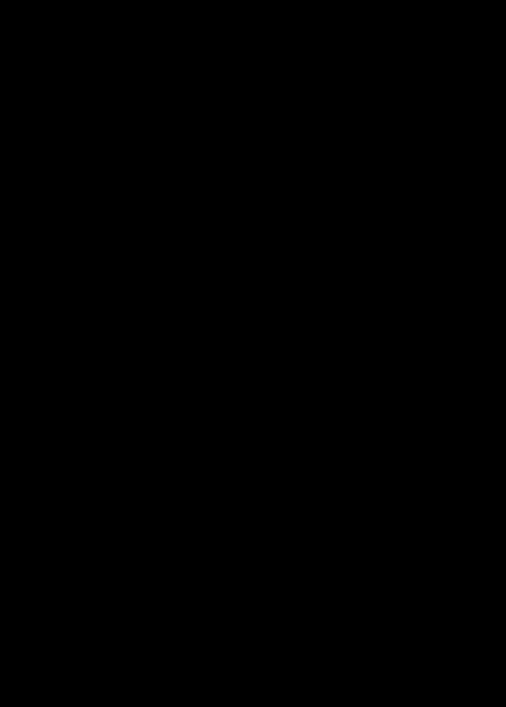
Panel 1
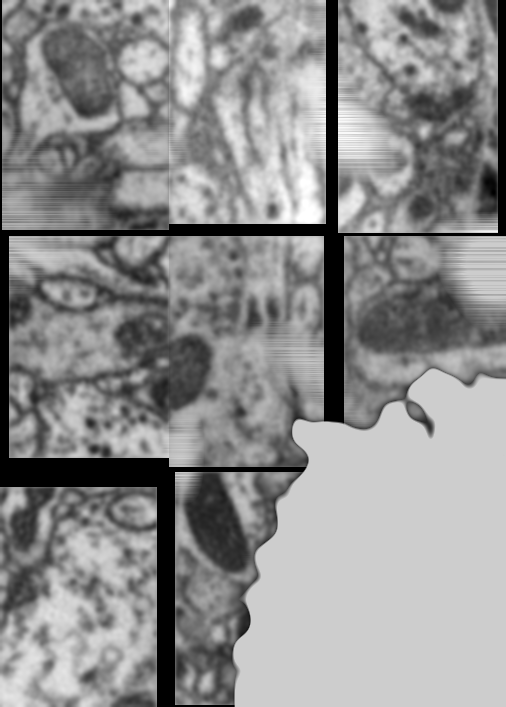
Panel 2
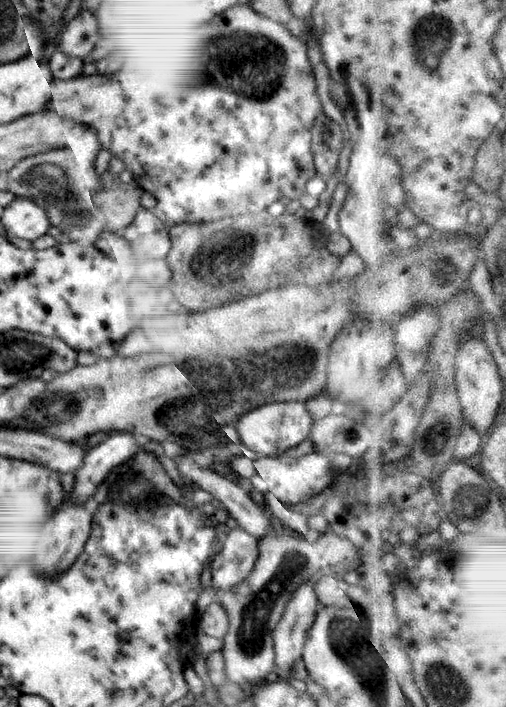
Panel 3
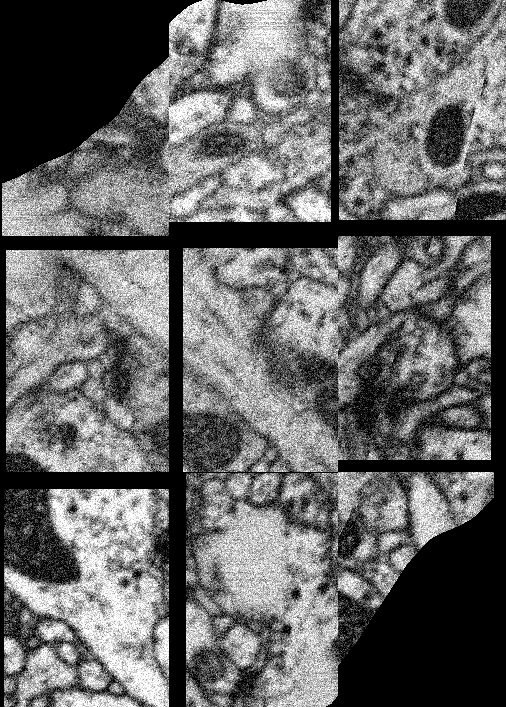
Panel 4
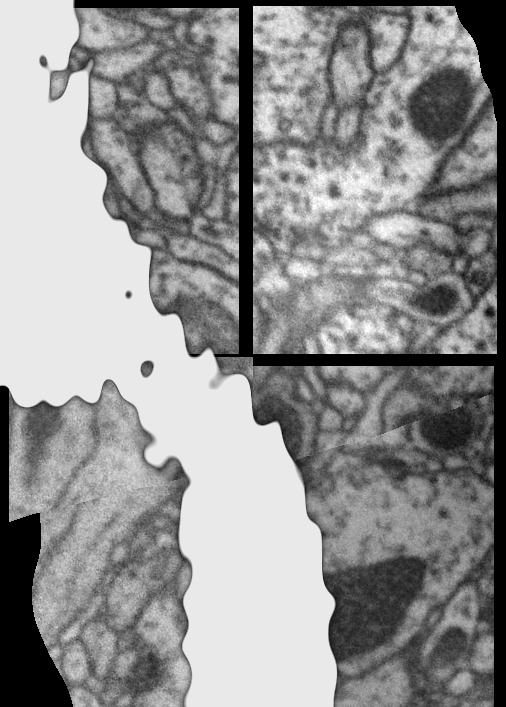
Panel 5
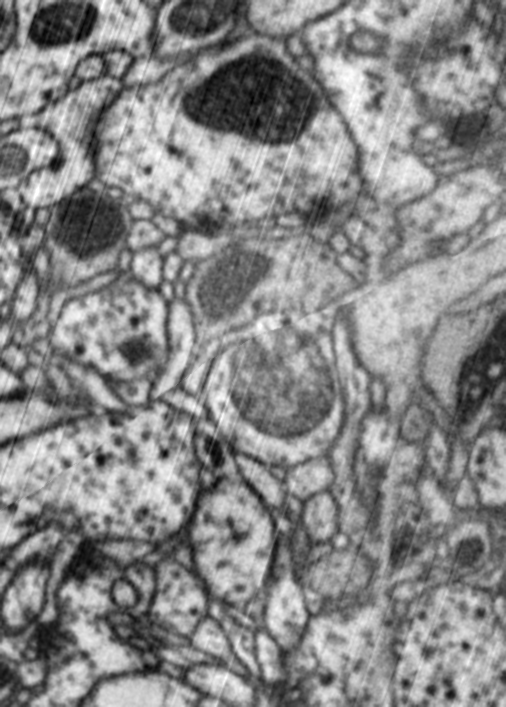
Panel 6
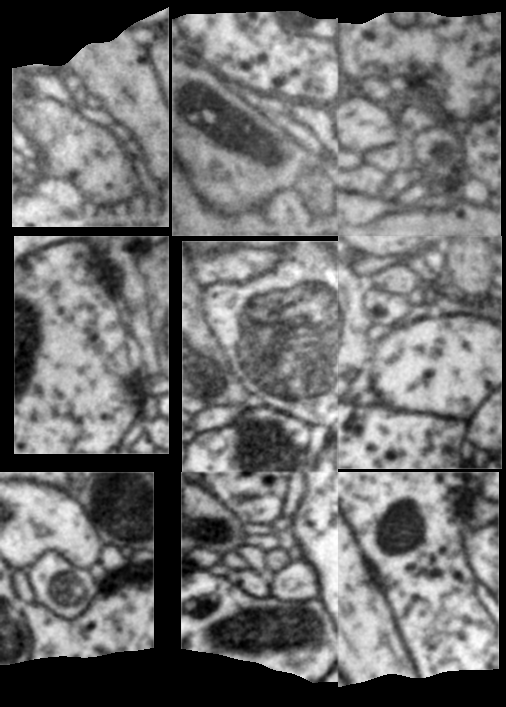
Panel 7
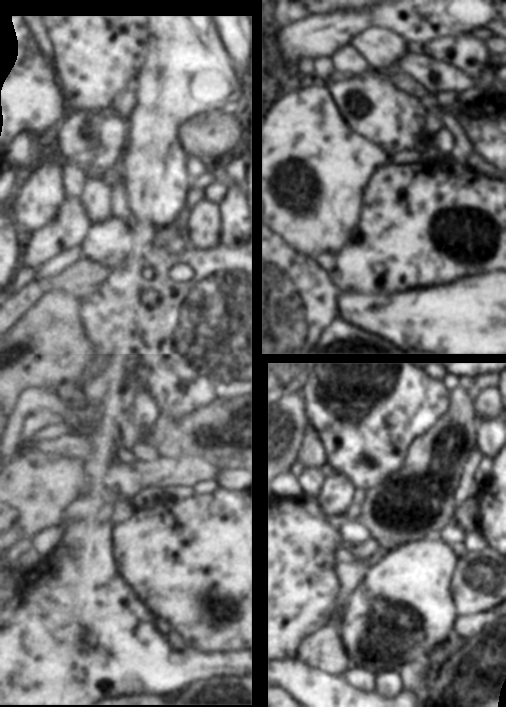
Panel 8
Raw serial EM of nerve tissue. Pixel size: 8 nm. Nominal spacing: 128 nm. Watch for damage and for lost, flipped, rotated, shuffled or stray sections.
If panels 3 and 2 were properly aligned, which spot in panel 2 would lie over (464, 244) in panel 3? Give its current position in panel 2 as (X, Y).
(178, 163)

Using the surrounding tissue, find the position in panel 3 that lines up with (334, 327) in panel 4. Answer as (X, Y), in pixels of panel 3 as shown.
(259, 428)

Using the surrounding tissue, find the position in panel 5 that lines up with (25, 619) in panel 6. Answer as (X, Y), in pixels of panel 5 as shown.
(336, 12)

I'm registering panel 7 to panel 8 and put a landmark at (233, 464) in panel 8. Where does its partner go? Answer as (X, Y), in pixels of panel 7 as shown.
(152, 340)

